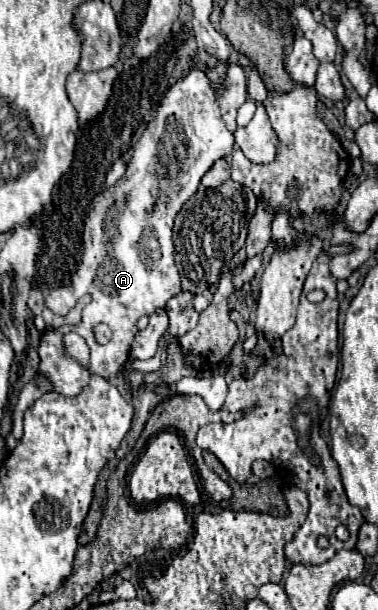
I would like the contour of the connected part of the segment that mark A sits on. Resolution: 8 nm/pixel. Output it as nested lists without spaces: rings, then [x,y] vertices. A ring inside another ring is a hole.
[[[192,69],[162,97],[154,119],[148,123],[132,153],[126,173],[92,199],[82,233],[82,261],[70,285],[54,287],[44,295],[46,307],[62,317],[68,315],[80,299],[88,299],[78,325],[62,325],[60,329],[44,331],[40,337],[38,375],[48,379],[56,393],[78,395],[90,379],[90,373],[98,373],[104,379],[116,377],[128,359],[130,343],[138,333],[136,323],[140,315],[154,313],[182,291],[174,261],[174,219],[182,205],[196,193],[204,173],[218,159],[230,155],[232,147],[234,135],[220,117],[210,79],[204,71]],[[98,323],[106,323],[112,331],[106,345],[94,339],[94,327]],[[68,331],[76,331],[86,339],[90,347],[88,371],[78,363],[68,363],[60,341]]]

